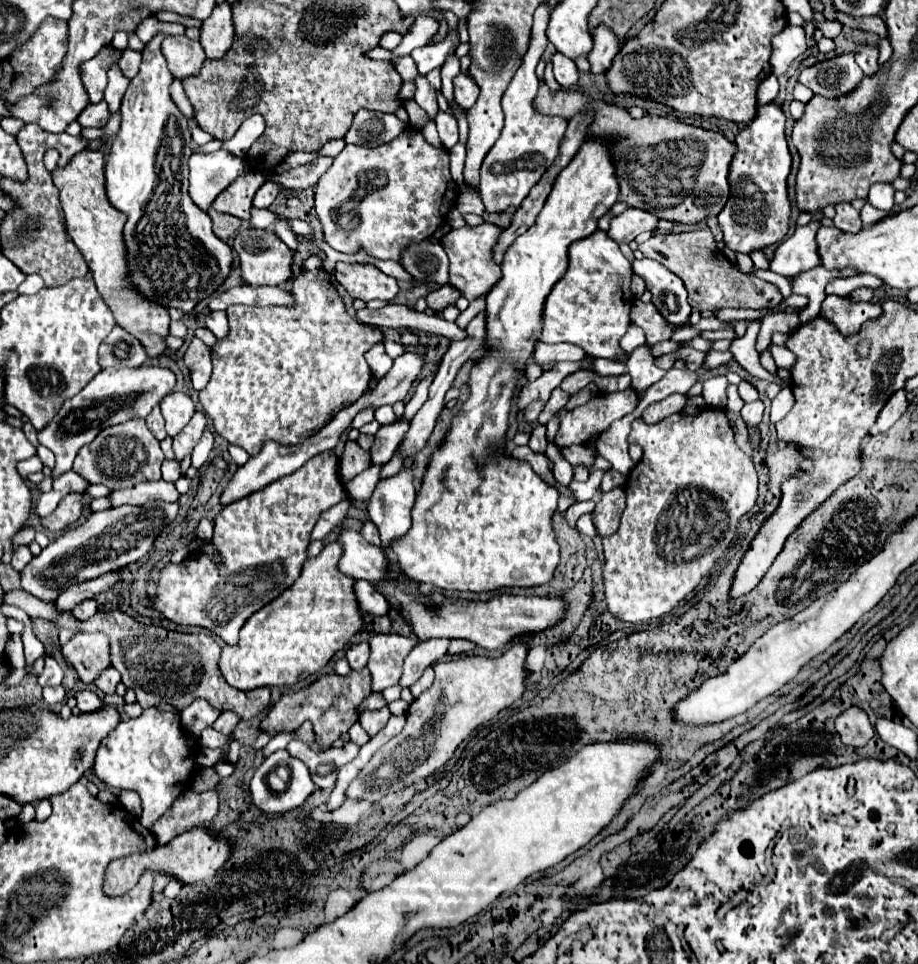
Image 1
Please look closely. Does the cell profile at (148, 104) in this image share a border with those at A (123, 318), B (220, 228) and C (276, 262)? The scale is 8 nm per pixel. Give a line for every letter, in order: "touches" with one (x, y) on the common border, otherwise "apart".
A: touches (124, 239)
B: touches (214, 232)
C: touches (233, 252)

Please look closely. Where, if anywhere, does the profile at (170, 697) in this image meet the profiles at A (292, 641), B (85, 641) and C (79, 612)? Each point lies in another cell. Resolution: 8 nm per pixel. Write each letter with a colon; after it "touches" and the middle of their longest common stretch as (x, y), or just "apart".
A: touches (231, 684)
B: touches (106, 636)
C: touches (82, 621)

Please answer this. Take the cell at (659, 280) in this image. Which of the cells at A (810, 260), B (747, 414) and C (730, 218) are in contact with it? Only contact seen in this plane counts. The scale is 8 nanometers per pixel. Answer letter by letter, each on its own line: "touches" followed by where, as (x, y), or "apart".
A: apart
B: apart
C: apart

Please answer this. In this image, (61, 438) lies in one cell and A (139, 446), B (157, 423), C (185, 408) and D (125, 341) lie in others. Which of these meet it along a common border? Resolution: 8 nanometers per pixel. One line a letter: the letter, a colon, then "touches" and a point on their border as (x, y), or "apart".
A: touches (99, 432)
B: touches (152, 409)
C: touches (165, 396)
D: touches (123, 367)

